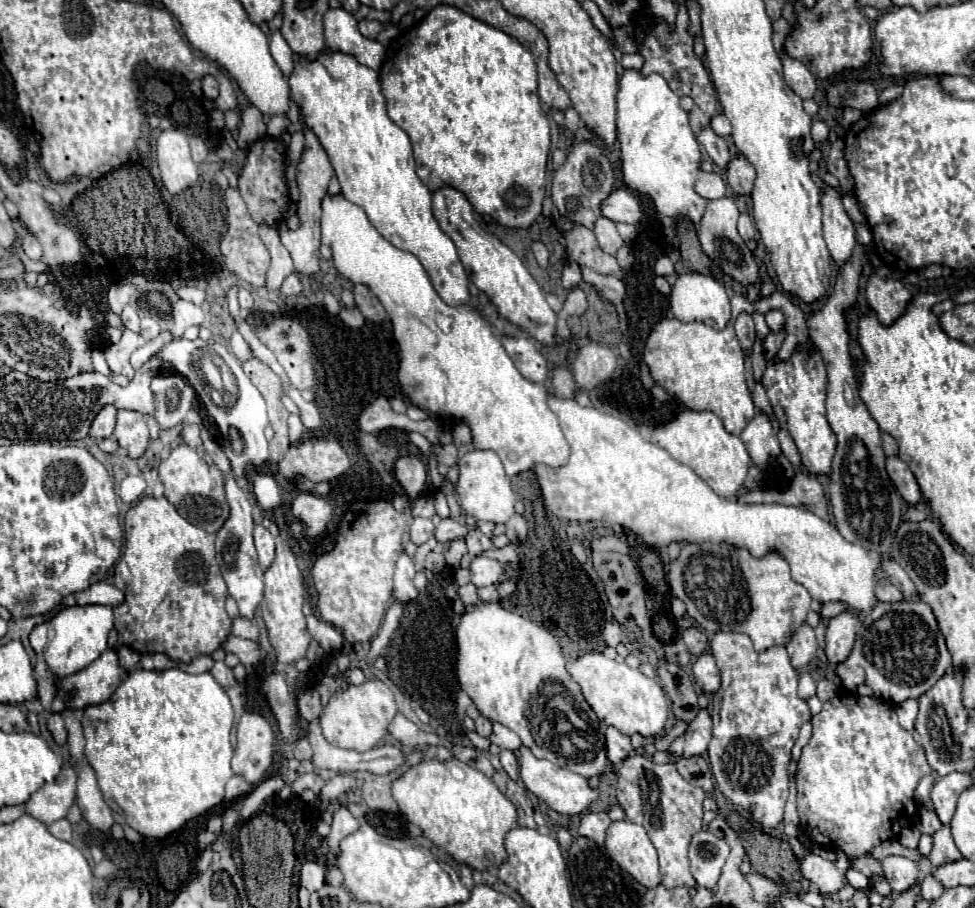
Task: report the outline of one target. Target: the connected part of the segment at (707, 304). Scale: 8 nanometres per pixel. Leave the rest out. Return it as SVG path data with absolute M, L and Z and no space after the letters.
M697 272L681 274L677 278L673 290L671 290L669 302L671 302L673 316L679 318L681 322L703 322L703 324L707 324L715 330L723 330L731 320L729 296L727 296L723 284L719 284L711 276L703 276L703 274L697 274Z

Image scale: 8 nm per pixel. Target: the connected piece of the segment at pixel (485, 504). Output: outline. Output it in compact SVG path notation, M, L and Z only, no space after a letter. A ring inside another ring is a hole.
M473 450L473 452L467 452L463 458L459 458L457 466L459 466L459 480L455 484L455 492L465 514L477 520L505 524L515 514L513 506L517 502L517 496L511 488L509 476L505 474L499 456L487 450Z

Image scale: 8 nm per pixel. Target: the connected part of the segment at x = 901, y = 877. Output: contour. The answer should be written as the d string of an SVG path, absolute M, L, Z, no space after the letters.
M887 856L883 860L883 872L885 872L885 880L891 884L893 892L909 890L917 882L917 876L919 876L917 864L903 856Z

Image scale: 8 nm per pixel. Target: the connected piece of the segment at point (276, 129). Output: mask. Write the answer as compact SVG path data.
M271 116L269 124L267 124L267 132L269 132L273 138L277 138L277 136L283 134L283 130L285 130L287 124L289 124L289 120L287 120L285 116Z

